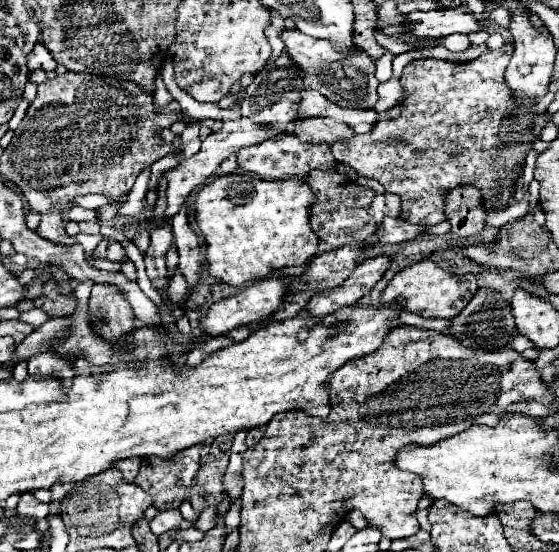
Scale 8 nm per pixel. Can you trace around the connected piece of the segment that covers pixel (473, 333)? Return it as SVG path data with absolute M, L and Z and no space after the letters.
M479 288L471 298L469 306L465 306L457 316L449 318L449 328L443 334L455 338L465 348L499 350L499 348L505 348L513 336L517 336L517 326L513 320L513 312L507 300L501 296L501 292Z

